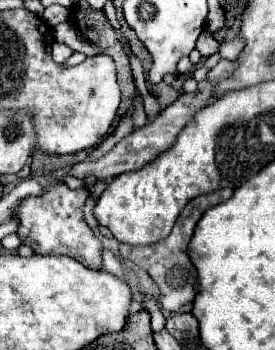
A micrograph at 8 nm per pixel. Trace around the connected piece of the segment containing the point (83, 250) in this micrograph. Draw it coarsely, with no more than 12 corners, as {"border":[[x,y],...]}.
{"border":[[52,178],[16,210],[34,254],[102,268],[102,242],[82,216],[86,188]]}

